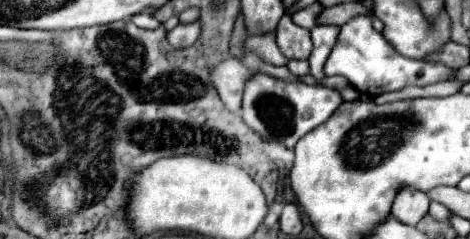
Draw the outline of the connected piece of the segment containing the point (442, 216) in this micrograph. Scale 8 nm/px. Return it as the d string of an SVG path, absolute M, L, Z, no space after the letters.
M431 202L429 214L431 214L437 222L449 222L449 220L451 220L451 212L449 212L445 206L437 204L437 202Z

